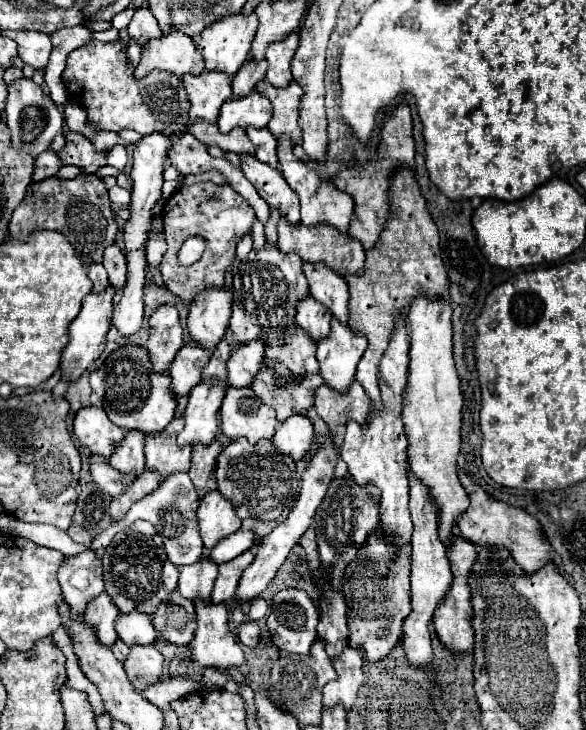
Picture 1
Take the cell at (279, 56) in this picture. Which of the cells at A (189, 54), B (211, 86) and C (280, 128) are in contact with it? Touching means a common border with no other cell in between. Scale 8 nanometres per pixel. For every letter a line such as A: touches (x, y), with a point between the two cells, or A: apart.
A: apart
B: apart
C: touches (274, 84)

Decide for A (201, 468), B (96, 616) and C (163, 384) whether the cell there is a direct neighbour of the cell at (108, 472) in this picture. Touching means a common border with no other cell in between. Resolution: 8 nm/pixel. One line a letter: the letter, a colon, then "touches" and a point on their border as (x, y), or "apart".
A: apart
B: apart
C: apart

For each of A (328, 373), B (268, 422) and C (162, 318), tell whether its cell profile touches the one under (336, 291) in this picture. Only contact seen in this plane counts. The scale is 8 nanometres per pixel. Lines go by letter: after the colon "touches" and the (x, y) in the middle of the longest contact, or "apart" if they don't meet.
A: touches (339, 319)
B: apart
C: apart

